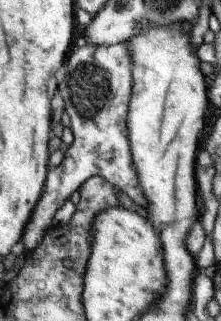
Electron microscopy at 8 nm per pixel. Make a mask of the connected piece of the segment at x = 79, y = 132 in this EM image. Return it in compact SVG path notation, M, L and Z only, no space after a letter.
M127 41L109 46L78 43L78 47L68 53L66 73L58 85L58 93L64 101L63 109L70 120L69 129L73 140L66 147L60 163L48 171L40 201L34 205L32 215L20 236L18 248L23 248L26 254L40 244L43 235L52 228L52 215L56 209L60 209L72 192L92 176L101 177L126 193L136 205L144 205L129 154L125 122L132 87Z

